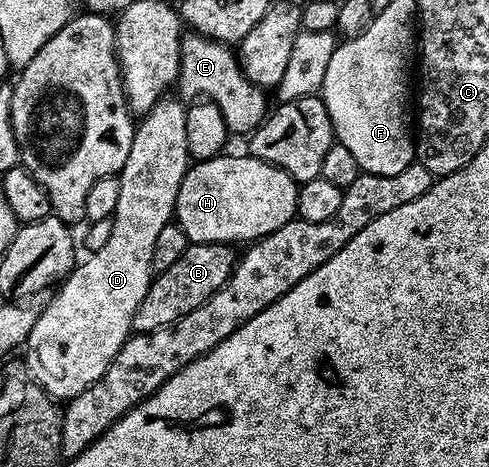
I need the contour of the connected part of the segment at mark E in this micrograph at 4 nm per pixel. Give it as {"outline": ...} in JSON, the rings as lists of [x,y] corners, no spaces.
{"outline":[[[190,32],[181,38],[181,71],[179,74],[179,89],[189,96],[189,99],[213,101],[219,111],[223,111],[223,119],[227,123],[230,134],[248,135],[265,120],[265,97],[260,85],[252,85],[241,72],[239,57],[233,53],[228,44],[211,41],[200,33]]]}

